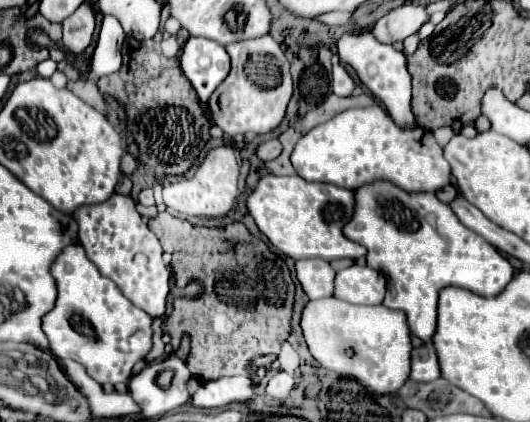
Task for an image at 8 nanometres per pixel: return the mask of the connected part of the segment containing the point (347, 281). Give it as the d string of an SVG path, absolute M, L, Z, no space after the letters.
M352 265L336 273L334 279L336 299L356 305L378 305L382 303L384 293L386 293L386 279L382 277L382 273L370 267Z

